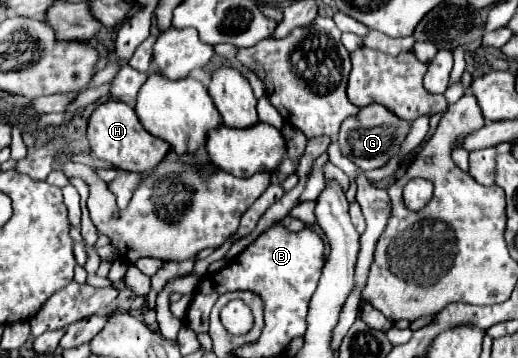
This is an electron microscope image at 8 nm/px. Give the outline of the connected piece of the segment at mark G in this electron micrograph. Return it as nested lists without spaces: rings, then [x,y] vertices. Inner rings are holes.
[[[369,104],[365,108],[359,110],[359,114],[347,118],[341,126],[341,134],[339,134],[339,146],[341,152],[357,164],[357,168],[361,168],[363,172],[367,170],[377,170],[383,168],[387,164],[387,160],[391,160],[391,156],[399,154],[399,148],[403,144],[403,140],[407,138],[407,132],[411,130],[411,122],[407,120],[399,120],[389,108],[385,108],[383,104]]]

